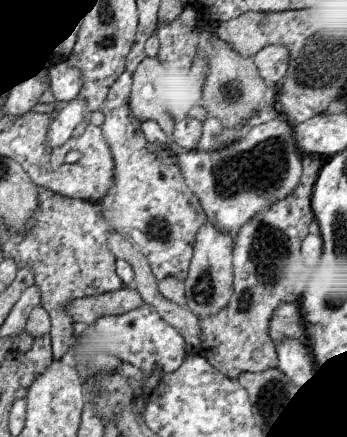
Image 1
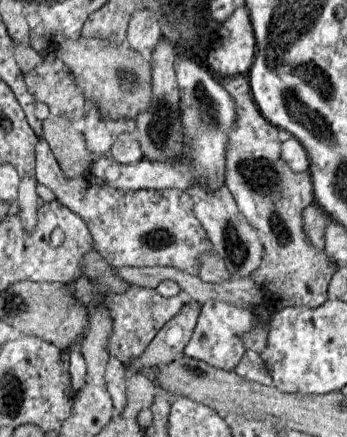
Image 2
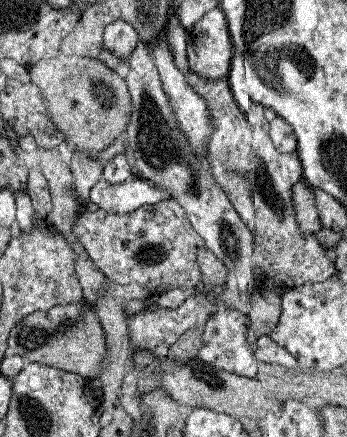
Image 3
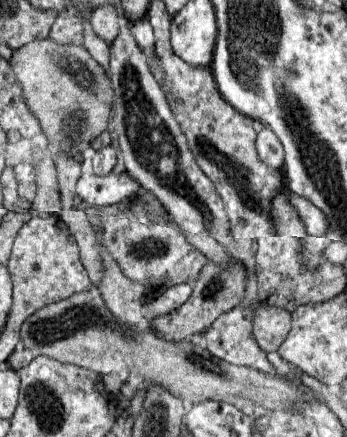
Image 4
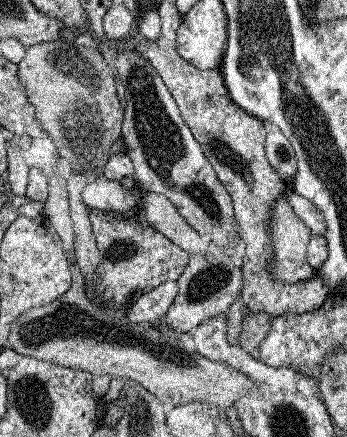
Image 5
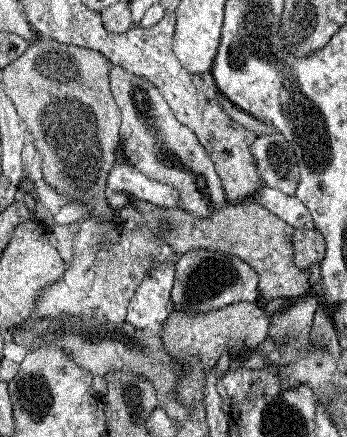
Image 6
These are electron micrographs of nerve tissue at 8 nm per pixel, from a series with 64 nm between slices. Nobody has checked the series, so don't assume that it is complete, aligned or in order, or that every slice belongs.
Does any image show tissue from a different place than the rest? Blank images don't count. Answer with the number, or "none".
none

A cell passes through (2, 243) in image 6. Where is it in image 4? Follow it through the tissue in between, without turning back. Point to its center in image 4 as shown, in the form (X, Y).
(1, 243)

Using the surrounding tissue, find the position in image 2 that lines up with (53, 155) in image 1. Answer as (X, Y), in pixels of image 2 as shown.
(41, 251)

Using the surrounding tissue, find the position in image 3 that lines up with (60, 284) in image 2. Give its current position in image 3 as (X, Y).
(70, 308)

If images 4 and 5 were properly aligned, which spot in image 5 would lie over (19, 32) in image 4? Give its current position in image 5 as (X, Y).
(31, 34)

